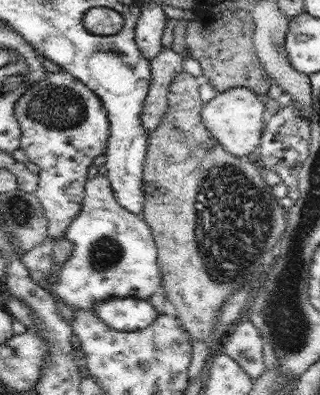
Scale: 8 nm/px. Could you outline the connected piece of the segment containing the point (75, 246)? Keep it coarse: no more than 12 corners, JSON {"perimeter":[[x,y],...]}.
{"perimeter":[[87,179],[51,291],[74,309],[161,286],[142,215]]}

